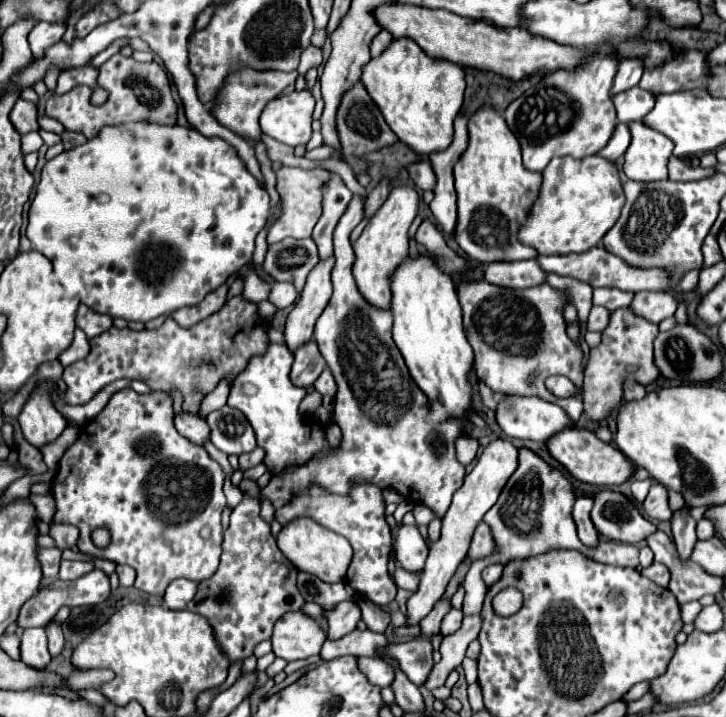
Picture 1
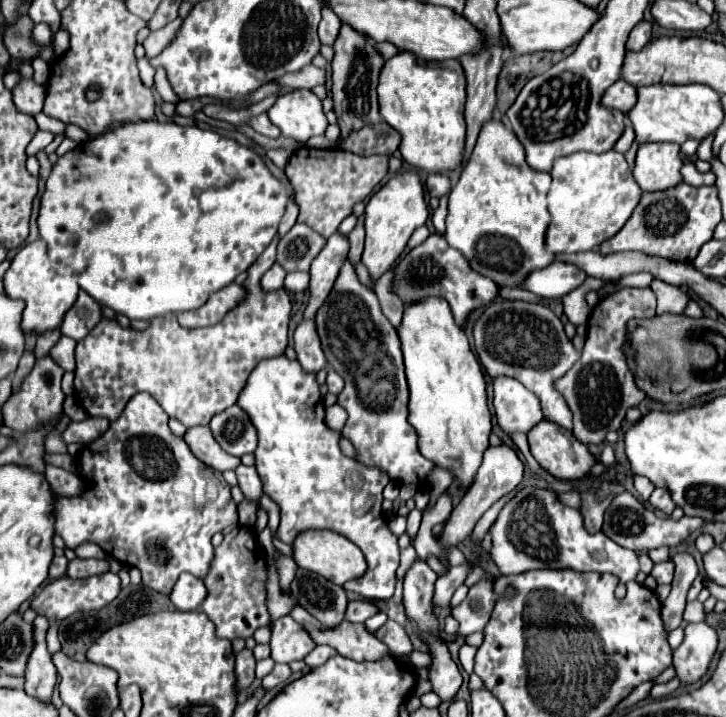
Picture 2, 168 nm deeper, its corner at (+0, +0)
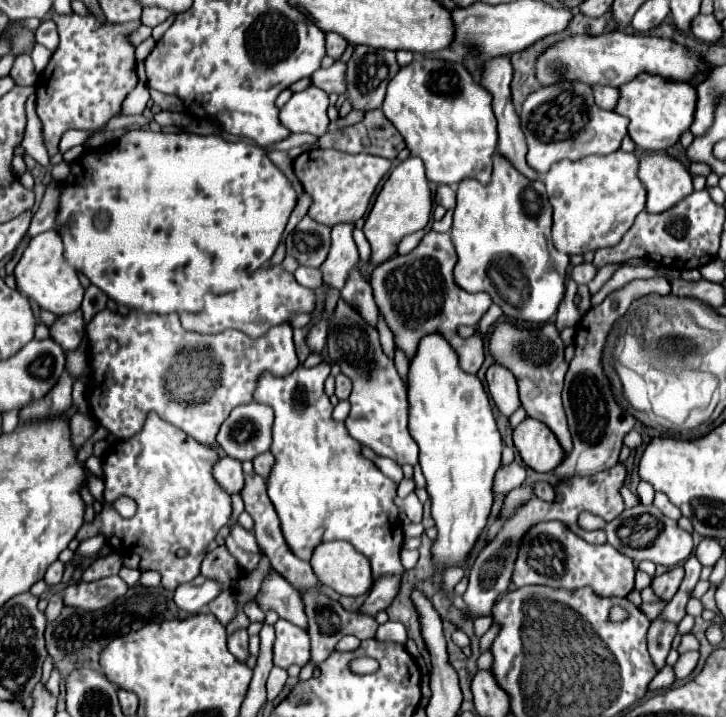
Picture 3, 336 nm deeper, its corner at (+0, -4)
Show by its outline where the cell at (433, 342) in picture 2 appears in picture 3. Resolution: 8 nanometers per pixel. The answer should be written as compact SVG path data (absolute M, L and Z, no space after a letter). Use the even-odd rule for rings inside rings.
M429 334L419 342L409 366L409 432L419 444L419 464L427 480L425 488L431 498L431 518L437 528L437 538L431 546L431 564L441 572L447 568L469 568L471 552L485 532L493 506L493 476L501 466L503 442L483 384L477 376L465 374L459 368L455 350L439 334Z

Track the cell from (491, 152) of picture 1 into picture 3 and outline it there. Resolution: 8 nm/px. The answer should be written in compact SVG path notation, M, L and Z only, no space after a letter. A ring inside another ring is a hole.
M493 156L493 178L487 186L479 184L477 180L463 180L457 188L457 208L455 208L455 214L453 214L453 228L451 228L451 240L453 240L453 246L457 250L457 266L455 266L455 282L465 288L467 292L487 292L493 300L493 304L501 306L503 310L503 316L515 324L525 324L525 326L531 326L531 324L543 324L543 322L549 322L563 296L565 296L565 290L567 290L567 268L569 268L569 256L559 252L555 246L553 246L553 240L551 240L551 204L549 204L549 198L547 198L547 192L545 192L545 184L541 180L527 180L523 174L519 174L503 156Z

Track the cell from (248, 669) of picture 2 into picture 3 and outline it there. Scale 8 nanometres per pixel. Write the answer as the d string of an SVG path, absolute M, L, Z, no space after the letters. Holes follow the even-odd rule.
M241 628L241 630L233 632L231 636L227 636L227 646L229 646L231 654L233 654L237 660L245 662L245 658L249 656L249 650L247 650L247 630Z

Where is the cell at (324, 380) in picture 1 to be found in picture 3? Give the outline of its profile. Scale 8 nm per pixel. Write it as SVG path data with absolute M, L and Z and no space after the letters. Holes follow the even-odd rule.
M339 374L337 376L337 388L335 388L335 396L339 398L339 400L347 400L349 398L349 394L351 394L351 380L345 376L345 374Z

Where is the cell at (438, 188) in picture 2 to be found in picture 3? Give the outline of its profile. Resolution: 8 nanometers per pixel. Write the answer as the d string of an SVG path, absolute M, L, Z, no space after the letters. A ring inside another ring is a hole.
M439 186L437 194L435 194L435 202L441 204L441 206L445 206L447 210L453 210L455 204L457 204L457 200L455 200L455 188L451 188L451 186Z

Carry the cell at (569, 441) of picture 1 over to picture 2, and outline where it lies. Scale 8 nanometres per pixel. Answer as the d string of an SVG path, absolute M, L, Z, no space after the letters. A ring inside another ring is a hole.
M543 420L535 428L531 428L531 432L527 434L527 440L529 440L533 458L539 462L541 468L545 468L555 478L581 480L591 476L591 468L597 464L597 458L591 454L591 450L583 442L579 442L571 430L559 428L559 424L553 424L549 420Z

